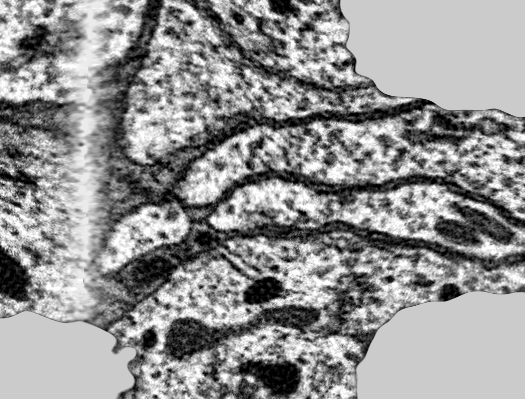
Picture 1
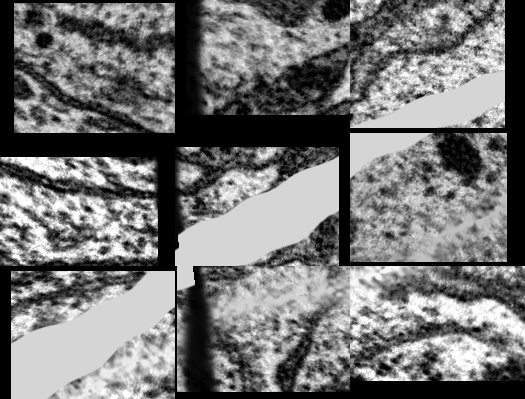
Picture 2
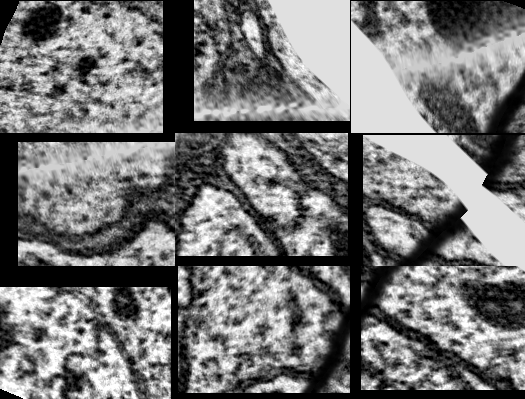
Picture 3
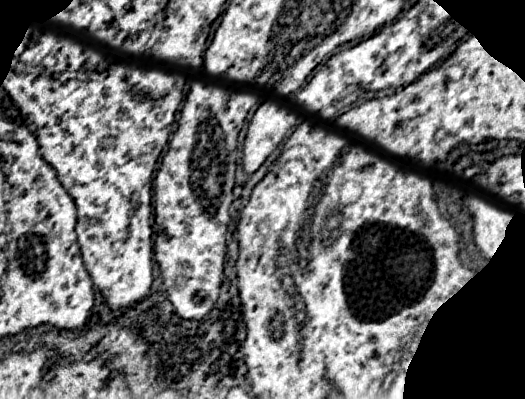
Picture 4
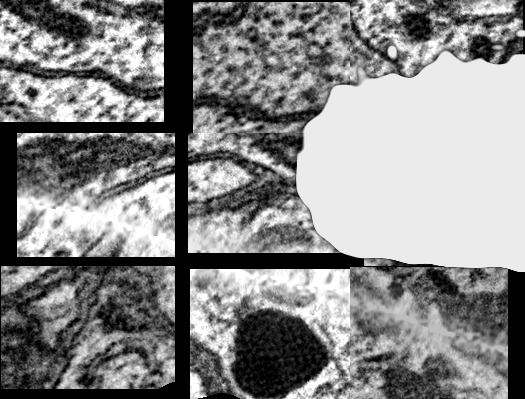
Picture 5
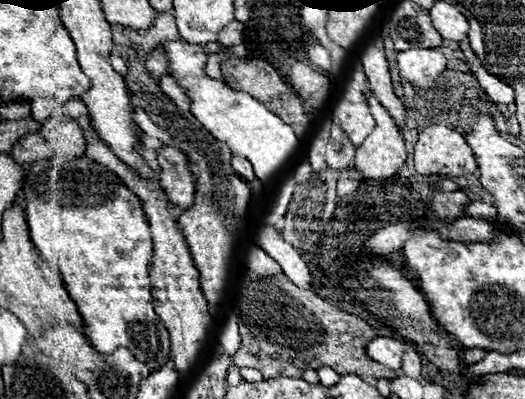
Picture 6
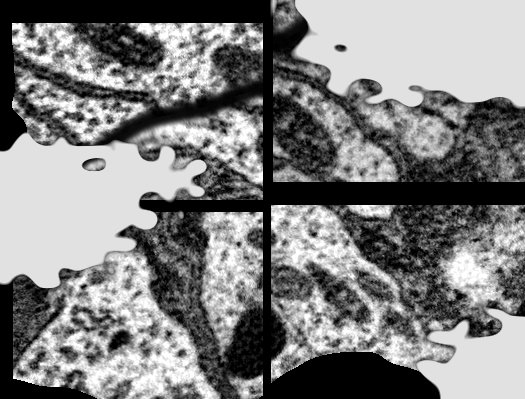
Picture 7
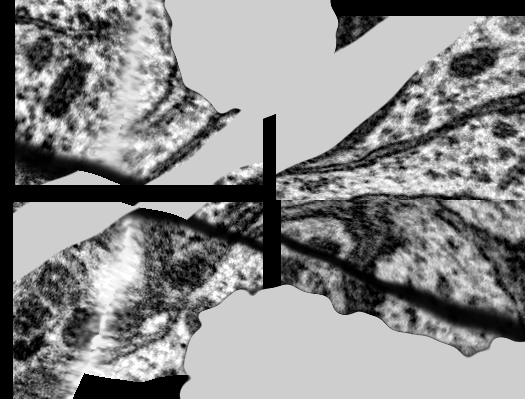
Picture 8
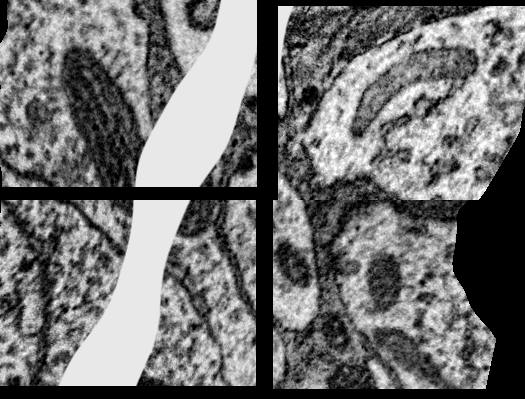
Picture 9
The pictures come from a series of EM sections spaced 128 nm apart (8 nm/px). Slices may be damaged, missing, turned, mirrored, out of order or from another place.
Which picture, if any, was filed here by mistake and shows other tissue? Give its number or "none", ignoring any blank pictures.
6

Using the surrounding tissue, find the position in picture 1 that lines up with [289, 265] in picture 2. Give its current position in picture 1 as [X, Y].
[157, 157]

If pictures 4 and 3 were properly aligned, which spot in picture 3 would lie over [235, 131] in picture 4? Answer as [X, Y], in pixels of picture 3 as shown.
[388, 259]

